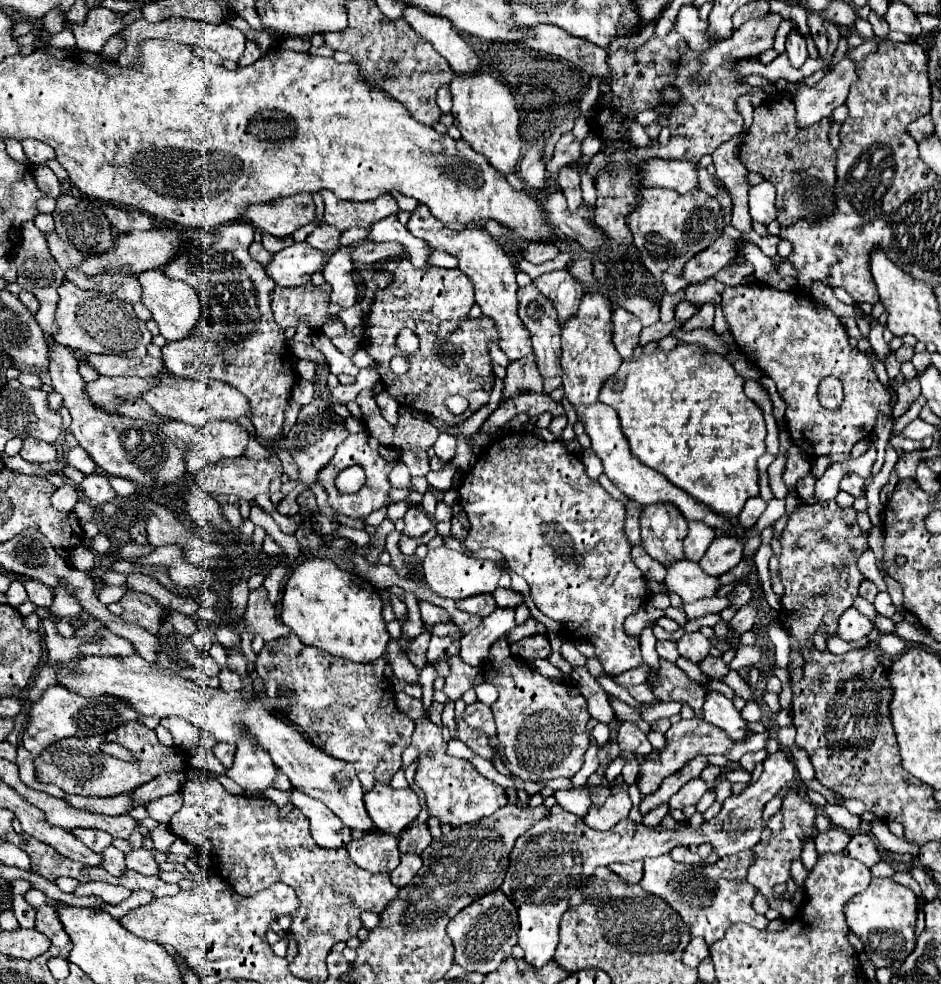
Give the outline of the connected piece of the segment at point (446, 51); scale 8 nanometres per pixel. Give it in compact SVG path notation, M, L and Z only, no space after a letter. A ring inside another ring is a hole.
M406 4L404 20L416 30L416 34L432 42L434 50L448 60L454 74L466 76L466 74L478 72L480 58L460 38L460 34L452 28L452 24L446 18L424 12L414 4Z

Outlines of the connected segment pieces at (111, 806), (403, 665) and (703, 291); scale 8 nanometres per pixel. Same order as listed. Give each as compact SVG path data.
M124 792L112 798L80 798L80 796L66 796L66 802L72 804L74 808L82 808L88 812L98 812L98 814L108 814L108 816L120 816L128 814L130 808L134 808L132 802L132 792Z
M392 640L388 644L388 662L394 670L394 676L408 682L408 684L418 684L418 670L414 664L410 664L408 656L400 650L400 642Z
M714 278L708 279L704 283L690 284L686 288L686 298L688 302L692 302L694 306L702 306L702 304L712 303L717 306L721 303L721 294L725 285Z

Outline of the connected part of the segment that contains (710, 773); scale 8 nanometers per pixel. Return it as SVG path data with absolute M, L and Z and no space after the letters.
M706 766L706 768L702 770L700 778L706 782L708 790L712 790L712 786L714 786L714 780L718 778L718 774L720 774L720 772L722 772L722 770L720 770L720 766Z

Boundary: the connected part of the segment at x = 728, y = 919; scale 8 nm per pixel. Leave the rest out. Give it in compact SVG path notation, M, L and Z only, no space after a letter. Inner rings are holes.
M750 850L718 860L716 864L708 864L706 868L688 868L688 864L676 864L670 854L664 854L660 858L644 860L644 878L640 880L640 886L646 892L664 898L672 908L676 908L676 912L680 912L680 916L684 916L692 936L702 936L706 944L712 946L724 938L732 924L746 922L758 930L766 930L768 926L768 918L752 908L752 898L758 892L746 880L748 864L752 864Z

